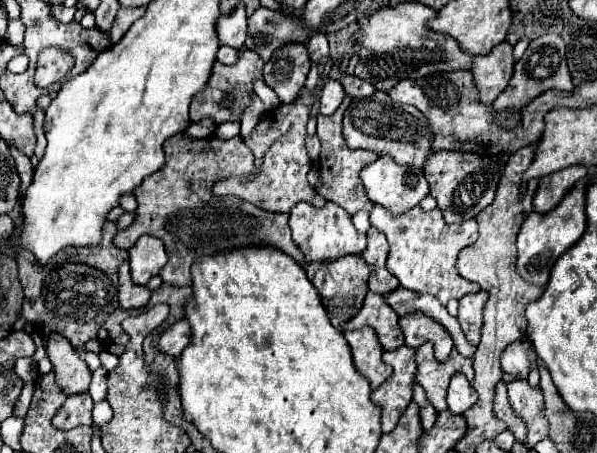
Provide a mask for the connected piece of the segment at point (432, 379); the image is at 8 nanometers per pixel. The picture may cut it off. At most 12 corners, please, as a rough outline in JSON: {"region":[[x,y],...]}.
{"region":[[430,342],[416,350],[416,380],[436,412],[454,372],[474,378],[473,358],[442,364]]}

